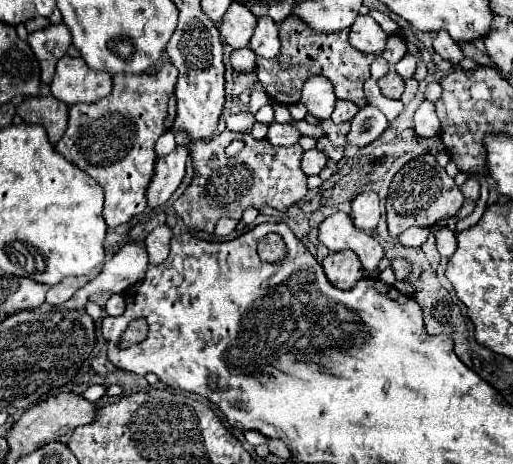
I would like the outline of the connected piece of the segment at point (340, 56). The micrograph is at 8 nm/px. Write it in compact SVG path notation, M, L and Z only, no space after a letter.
M288 16L280 24L280 54L272 60L258 58L256 60L256 74L260 84L264 86L266 94L278 104L296 104L300 100L300 90L306 78L312 74L326 76L336 90L340 100L350 100L358 108L364 108L366 96L362 94L364 82L370 78L370 65L375 58L374 54L364 54L348 42L348 30L340 32L314 32L298 18Z

